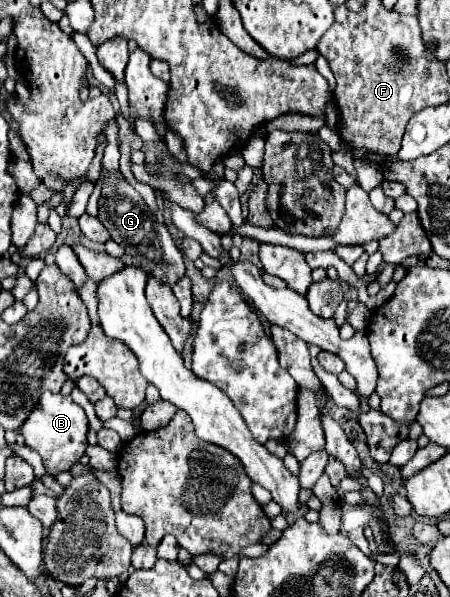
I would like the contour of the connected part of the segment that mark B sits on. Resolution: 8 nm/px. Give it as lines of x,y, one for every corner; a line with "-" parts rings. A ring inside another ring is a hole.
44,392
40,396
40,402
36,402
36,408
24,420
24,426
20,426
18,432
24,436
24,444
42,456
44,468
52,476
56,476
64,470
70,470
72,464
76,464
82,458
84,450
88,448
86,414
78,404
72,402
70,396
62,396
62,394

